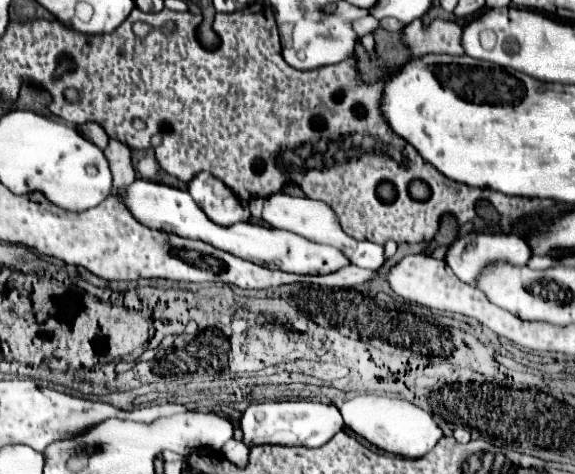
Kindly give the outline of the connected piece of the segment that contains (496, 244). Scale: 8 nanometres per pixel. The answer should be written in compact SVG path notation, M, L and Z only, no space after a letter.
M467 234L461 240L457 240L453 244L453 248L449 248L445 252L445 262L453 268L453 272L465 280L465 284L475 286L475 278L481 274L481 270L487 264L495 264L495 262L509 262L509 264L527 264L531 258L531 248L527 246L525 238L517 236L517 234Z

